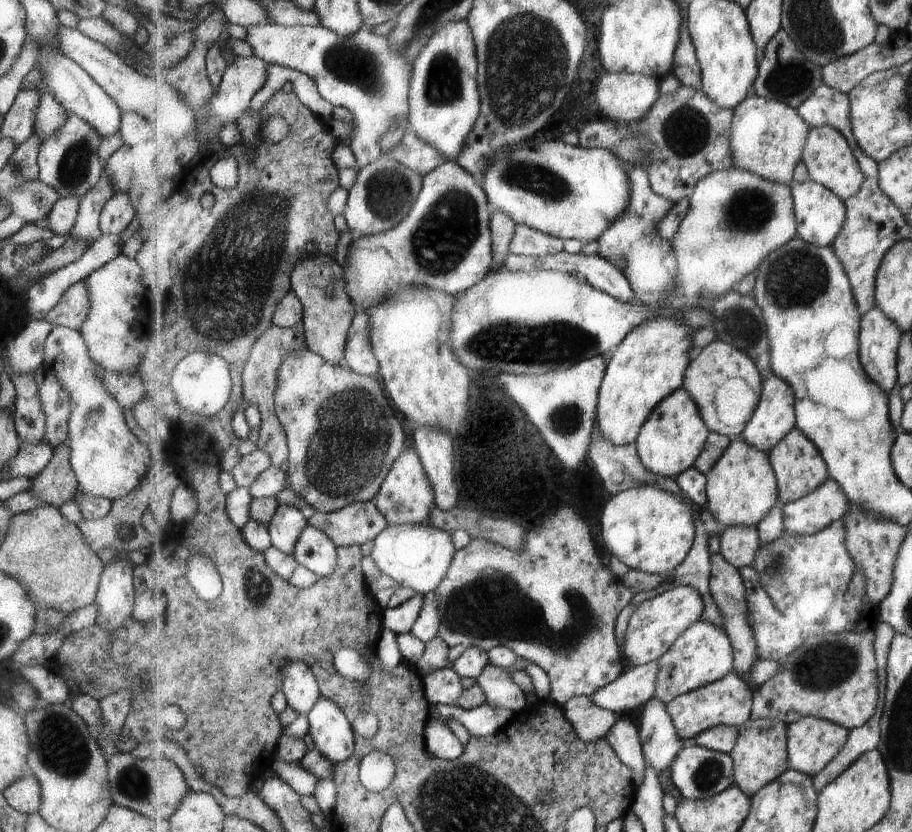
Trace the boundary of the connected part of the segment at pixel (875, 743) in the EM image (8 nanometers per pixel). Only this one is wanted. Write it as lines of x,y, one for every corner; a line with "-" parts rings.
883,696
883,702
878,702
879,710
876,710
874,717
861,728
850,731
847,744
837,758
813,777
819,793
828,784
835,782
860,756
878,748
882,737
880,722
884,713
885,697

